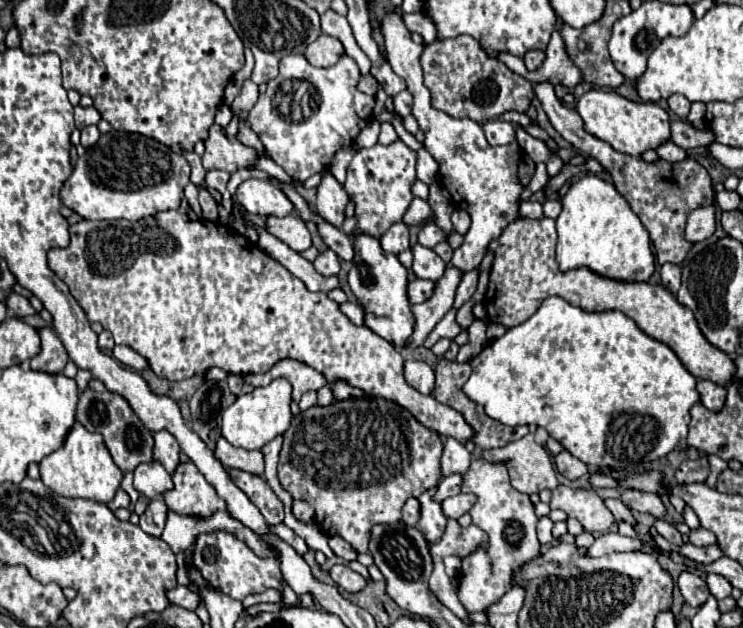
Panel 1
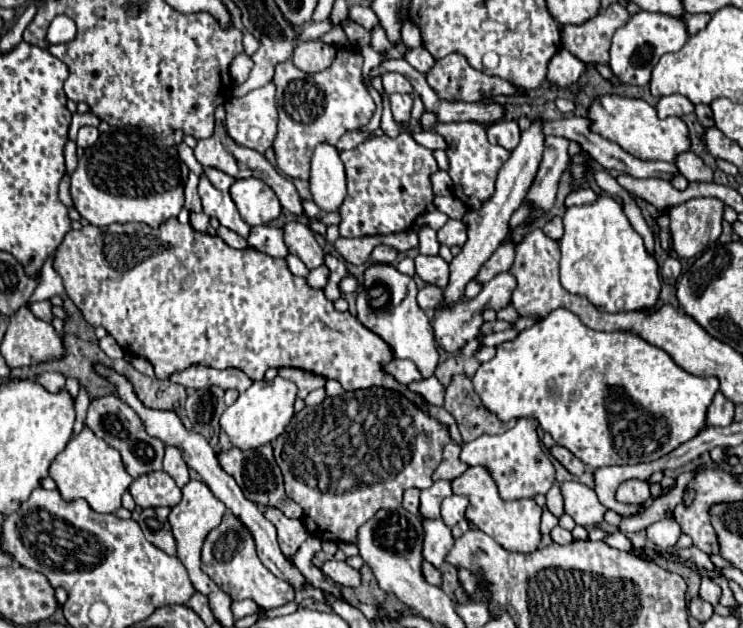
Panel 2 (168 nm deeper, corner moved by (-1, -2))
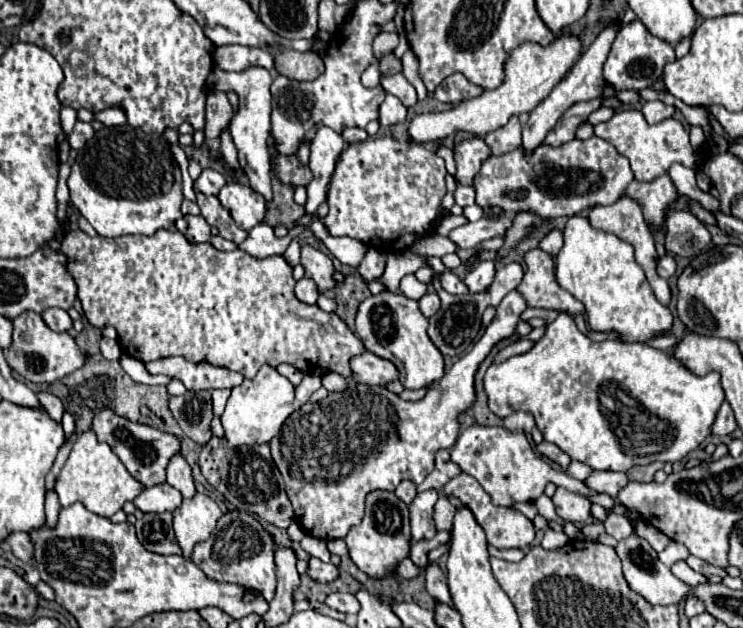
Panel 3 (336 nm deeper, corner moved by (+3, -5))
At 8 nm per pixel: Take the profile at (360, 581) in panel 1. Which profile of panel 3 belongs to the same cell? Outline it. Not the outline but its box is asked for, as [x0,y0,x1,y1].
[309,558,339,582]

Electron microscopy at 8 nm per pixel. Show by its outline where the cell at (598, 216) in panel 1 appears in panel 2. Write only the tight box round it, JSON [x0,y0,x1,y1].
[561,195,661,313]

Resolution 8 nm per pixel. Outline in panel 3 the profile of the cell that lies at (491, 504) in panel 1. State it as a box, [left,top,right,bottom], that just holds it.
[443,472,535,550]

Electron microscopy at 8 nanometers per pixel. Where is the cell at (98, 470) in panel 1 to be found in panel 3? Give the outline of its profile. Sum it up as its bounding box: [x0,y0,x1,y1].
[55,430,143,518]

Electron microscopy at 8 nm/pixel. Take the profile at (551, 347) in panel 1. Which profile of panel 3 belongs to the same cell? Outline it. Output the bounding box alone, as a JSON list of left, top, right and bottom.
[483,314,725,472]

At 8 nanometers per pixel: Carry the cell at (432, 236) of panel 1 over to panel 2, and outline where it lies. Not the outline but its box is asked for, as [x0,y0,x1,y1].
[437,219,467,247]

